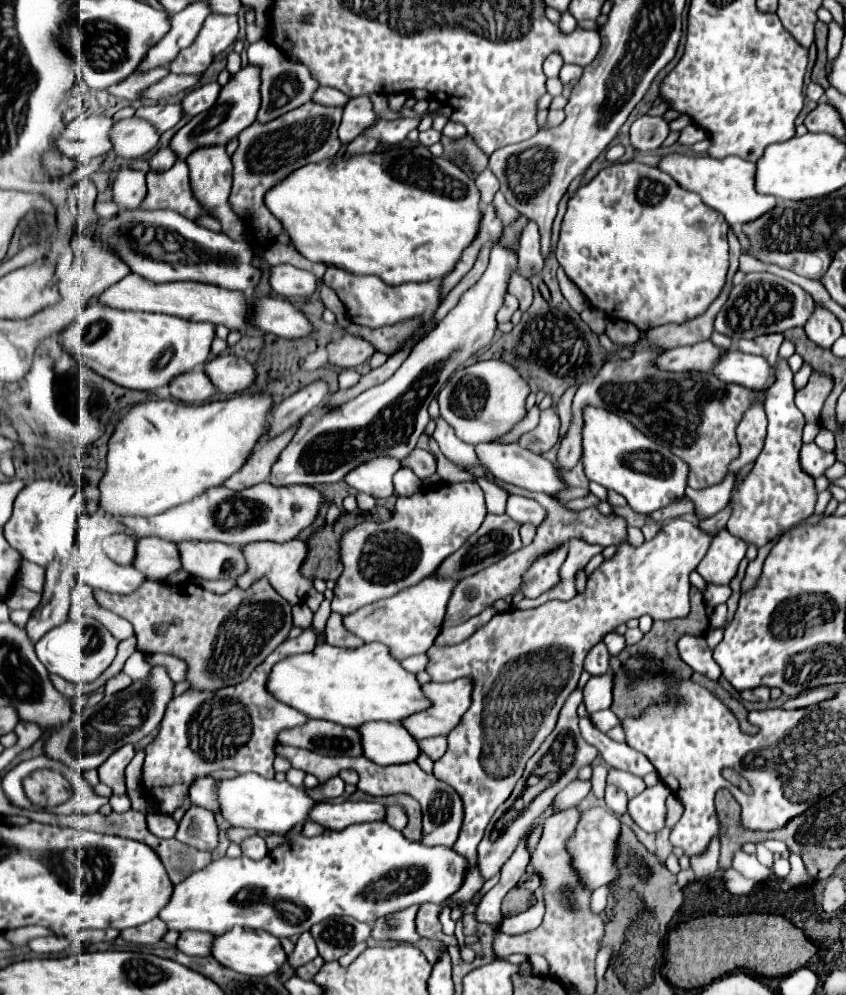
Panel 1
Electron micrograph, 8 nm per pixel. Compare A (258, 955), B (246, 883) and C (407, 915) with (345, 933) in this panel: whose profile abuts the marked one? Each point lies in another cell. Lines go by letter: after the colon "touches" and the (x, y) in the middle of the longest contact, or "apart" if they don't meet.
A: apart
B: touches (339, 916)
C: touches (370, 931)

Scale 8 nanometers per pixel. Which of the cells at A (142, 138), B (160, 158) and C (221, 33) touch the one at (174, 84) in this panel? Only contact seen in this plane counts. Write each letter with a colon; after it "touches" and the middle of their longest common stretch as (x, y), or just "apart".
A: apart
B: apart
C: touches (186, 73)

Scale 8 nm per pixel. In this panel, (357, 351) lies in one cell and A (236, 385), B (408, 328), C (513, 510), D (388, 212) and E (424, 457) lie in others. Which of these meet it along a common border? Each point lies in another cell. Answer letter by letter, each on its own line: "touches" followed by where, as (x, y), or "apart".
A: apart
B: touches (362, 337)
C: apart
D: apart
E: apart

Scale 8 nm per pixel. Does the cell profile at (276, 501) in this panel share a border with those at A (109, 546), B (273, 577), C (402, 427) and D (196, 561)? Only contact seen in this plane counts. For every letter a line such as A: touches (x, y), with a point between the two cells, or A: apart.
A: touches (132, 534)
B: touches (269, 541)
C: touches (290, 484)
D: touches (210, 541)

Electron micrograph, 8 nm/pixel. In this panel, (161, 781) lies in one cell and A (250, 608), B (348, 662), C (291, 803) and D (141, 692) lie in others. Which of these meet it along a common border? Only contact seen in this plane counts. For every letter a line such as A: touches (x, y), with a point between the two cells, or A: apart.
A: touches (244, 679)
B: touches (275, 696)
C: touches (256, 773)
D: touches (164, 711)

